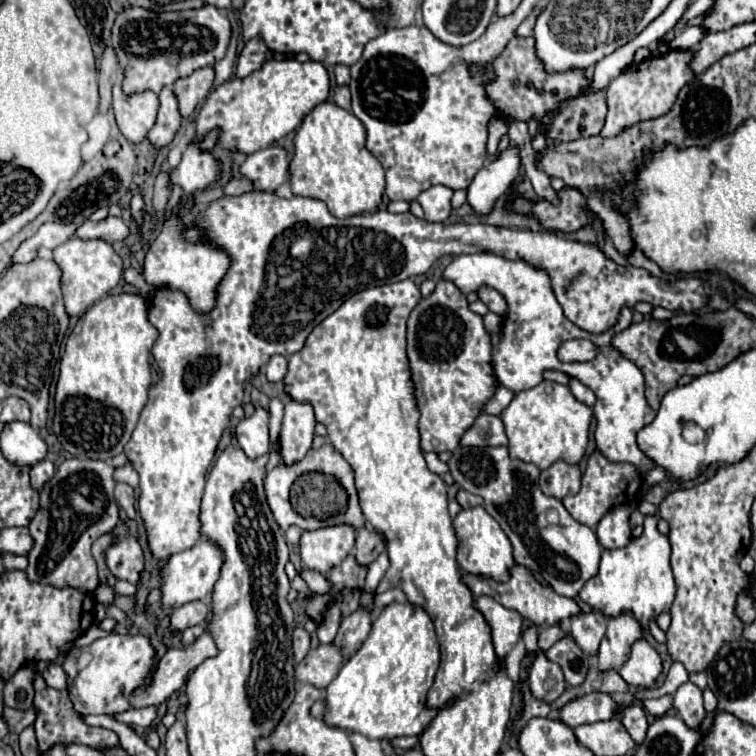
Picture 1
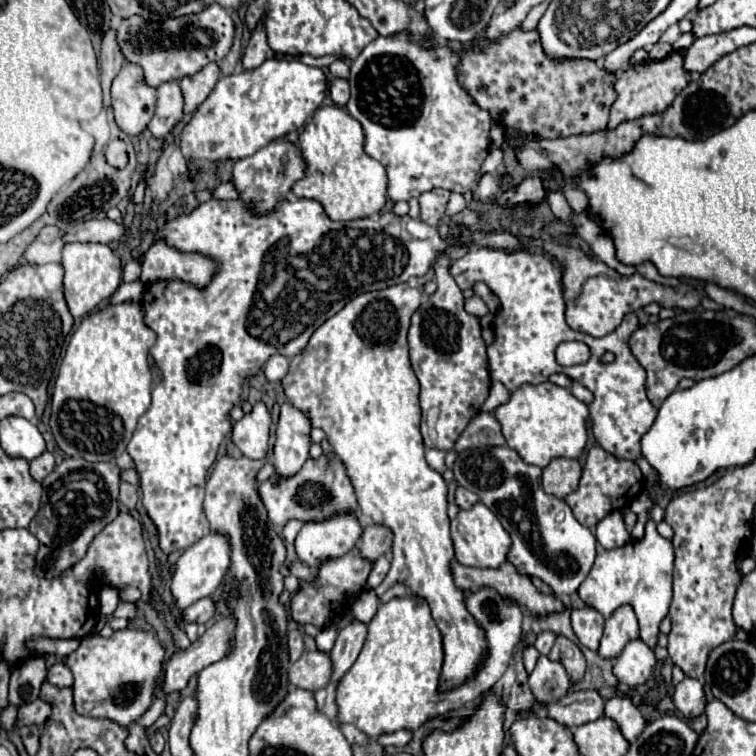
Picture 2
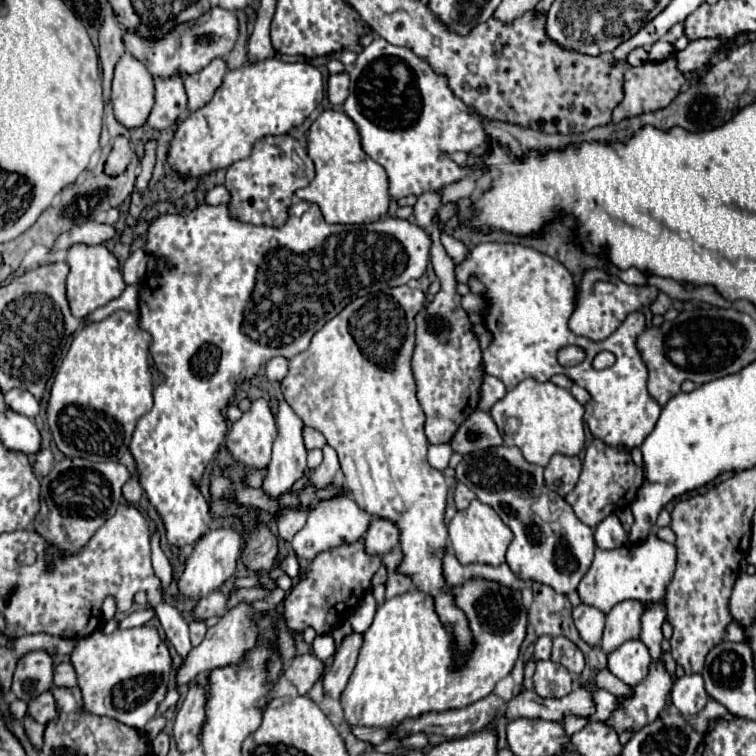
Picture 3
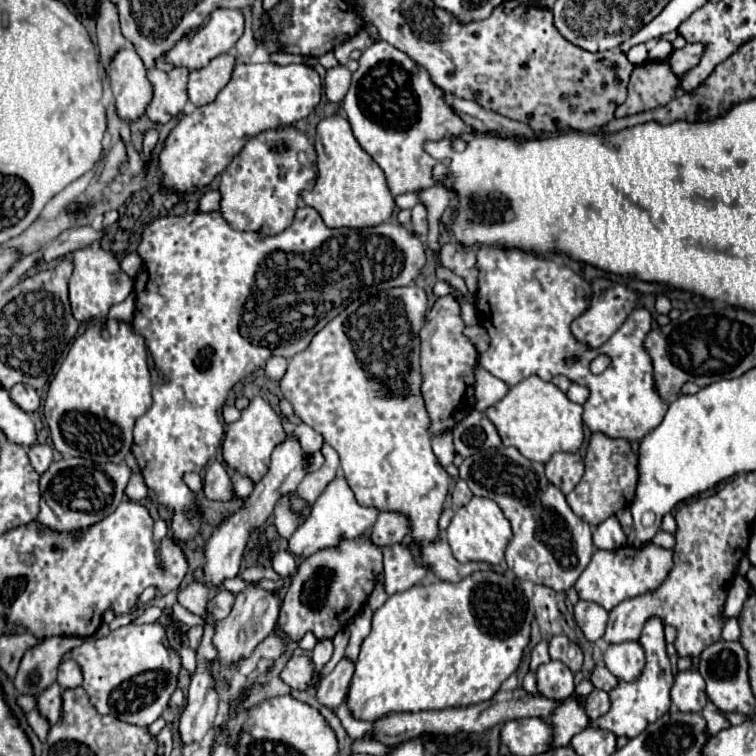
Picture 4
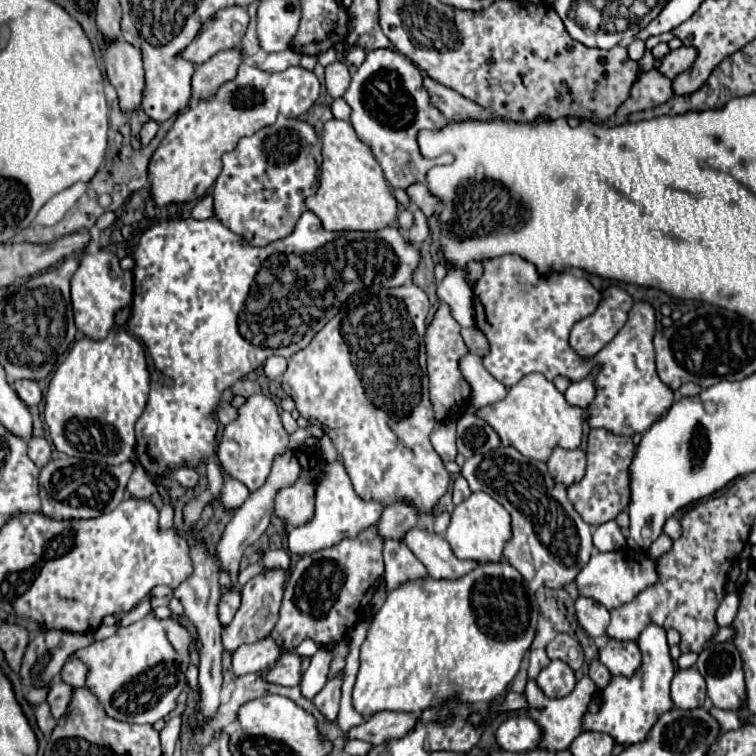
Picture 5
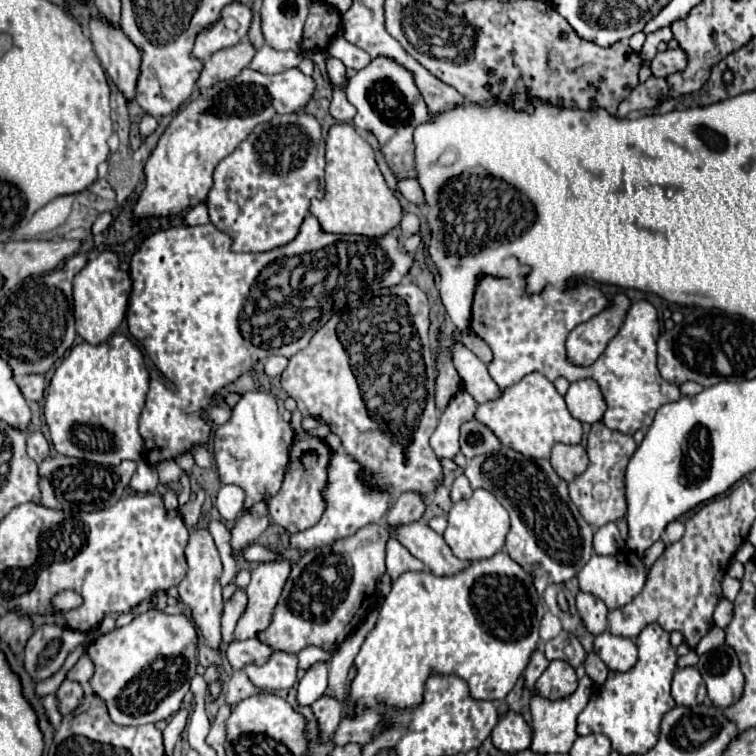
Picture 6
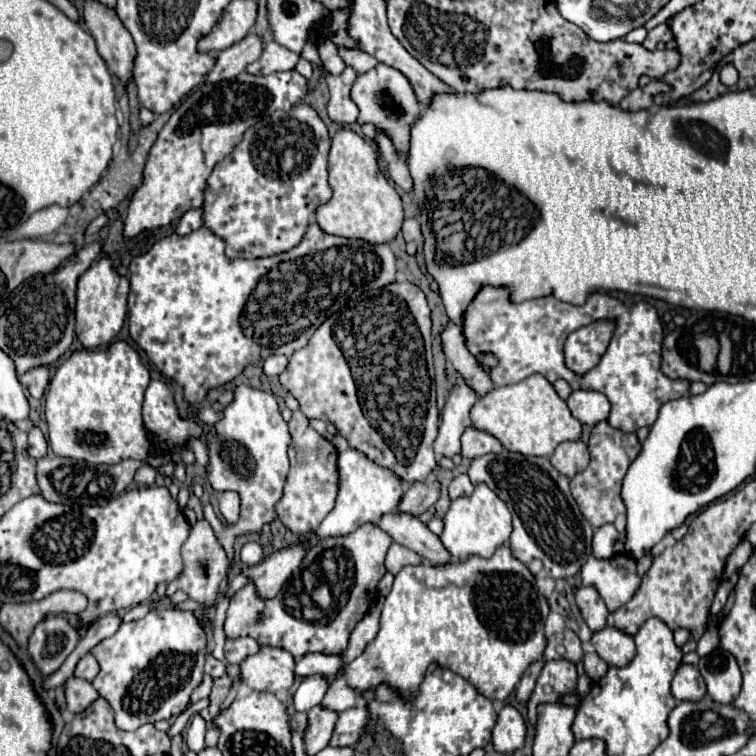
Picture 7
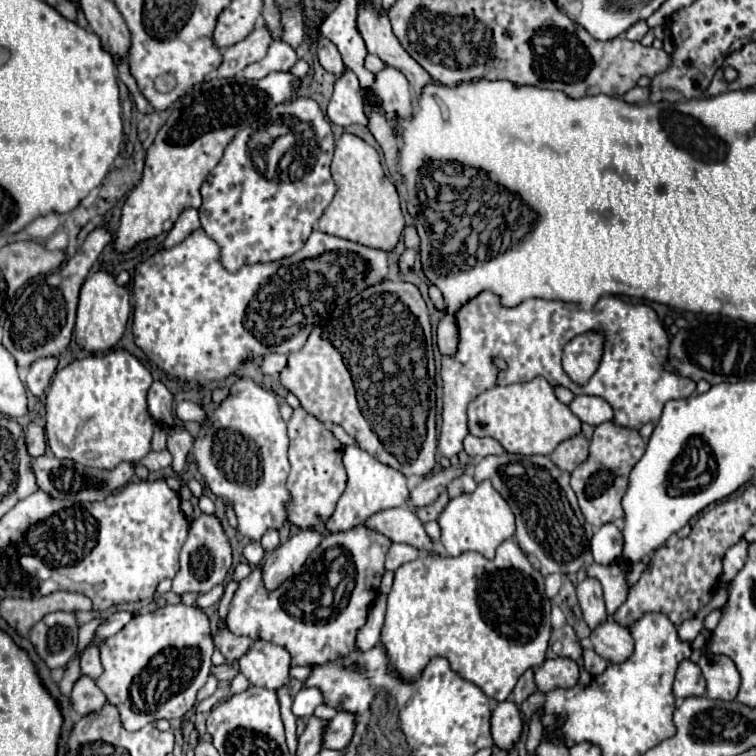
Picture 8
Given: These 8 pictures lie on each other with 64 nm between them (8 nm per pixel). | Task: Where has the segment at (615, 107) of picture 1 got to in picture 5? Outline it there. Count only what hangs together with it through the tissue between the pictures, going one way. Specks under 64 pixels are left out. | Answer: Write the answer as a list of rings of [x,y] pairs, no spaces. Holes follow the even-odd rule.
[[[652,68],[648,72],[638,72],[630,96],[618,108],[616,118],[619,120],[626,119],[626,116],[640,112],[640,110],[648,110],[654,106],[660,106],[664,102],[668,102],[672,98],[672,80],[666,78],[660,70]]]

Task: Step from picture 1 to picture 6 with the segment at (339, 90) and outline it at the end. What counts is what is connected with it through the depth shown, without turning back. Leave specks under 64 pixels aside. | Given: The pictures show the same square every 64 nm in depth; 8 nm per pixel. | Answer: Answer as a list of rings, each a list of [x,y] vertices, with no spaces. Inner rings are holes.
[[[334,56],[326,58],[326,72],[328,72],[328,80],[330,80],[332,88],[338,88],[338,90],[346,88],[346,82],[348,82],[346,80],[346,66],[338,58],[334,58]]]

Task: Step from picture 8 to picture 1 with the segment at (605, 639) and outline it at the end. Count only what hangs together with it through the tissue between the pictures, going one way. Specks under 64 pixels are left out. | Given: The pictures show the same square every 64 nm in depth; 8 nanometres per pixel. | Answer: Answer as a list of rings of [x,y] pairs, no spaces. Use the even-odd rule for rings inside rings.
[[[640,638],[632,646],[630,658],[620,668],[620,676],[630,686],[640,686],[640,688],[650,688],[660,672],[662,672],[662,658],[654,650],[654,646],[644,638]]]

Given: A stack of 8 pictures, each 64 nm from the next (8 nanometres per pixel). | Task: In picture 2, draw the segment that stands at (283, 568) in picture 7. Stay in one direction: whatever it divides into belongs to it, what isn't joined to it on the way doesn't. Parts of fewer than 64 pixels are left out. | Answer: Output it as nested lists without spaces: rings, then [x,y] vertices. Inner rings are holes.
[[[228,618],[214,622],[196,642],[192,642],[184,650],[176,650],[164,662],[164,694],[180,692],[186,688],[188,680],[200,672],[200,668],[212,664],[212,660],[220,660],[228,652]]]

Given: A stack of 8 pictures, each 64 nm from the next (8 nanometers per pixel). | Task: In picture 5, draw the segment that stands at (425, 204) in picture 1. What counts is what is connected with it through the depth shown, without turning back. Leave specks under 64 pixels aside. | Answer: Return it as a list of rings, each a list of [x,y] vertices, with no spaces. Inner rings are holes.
[[[416,208],[414,210],[414,224],[412,224],[412,228],[408,230],[408,240],[412,240],[416,247],[419,247],[425,240],[428,238],[428,220],[426,220],[426,216],[422,214],[422,210],[420,208]]]

